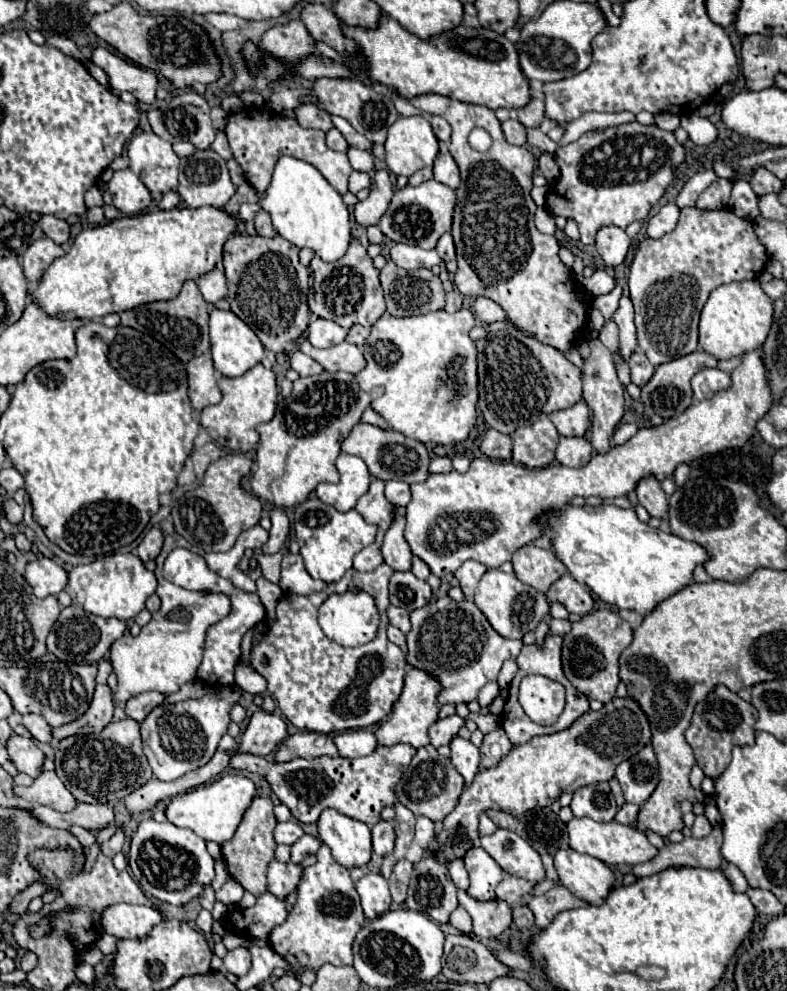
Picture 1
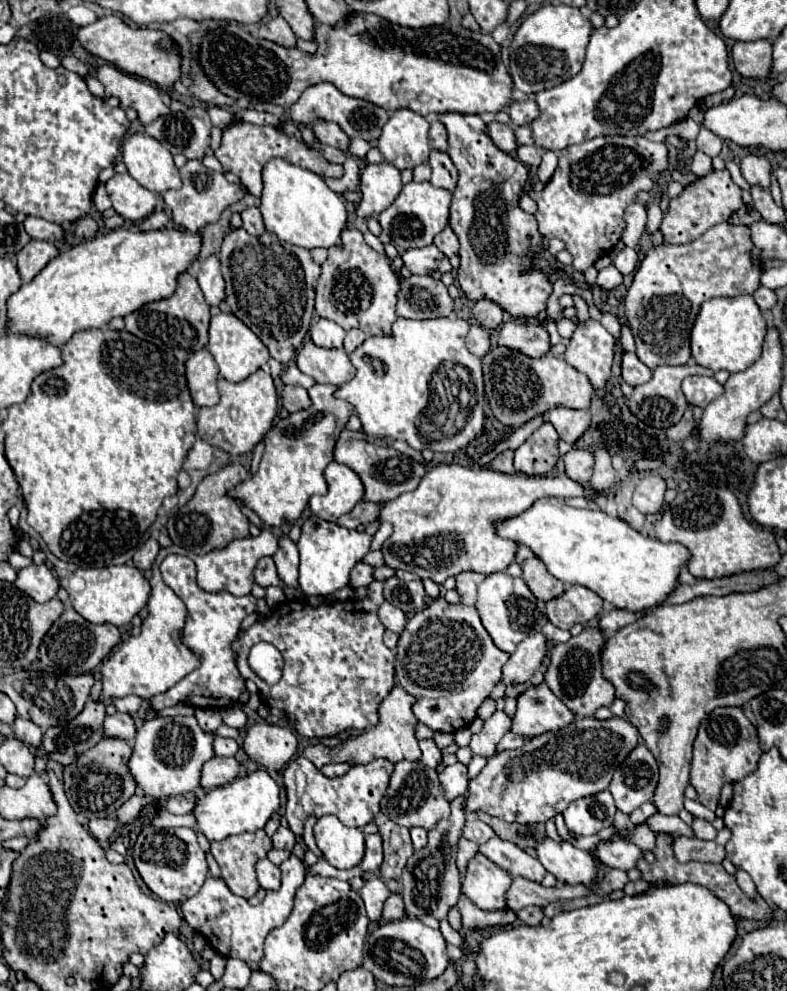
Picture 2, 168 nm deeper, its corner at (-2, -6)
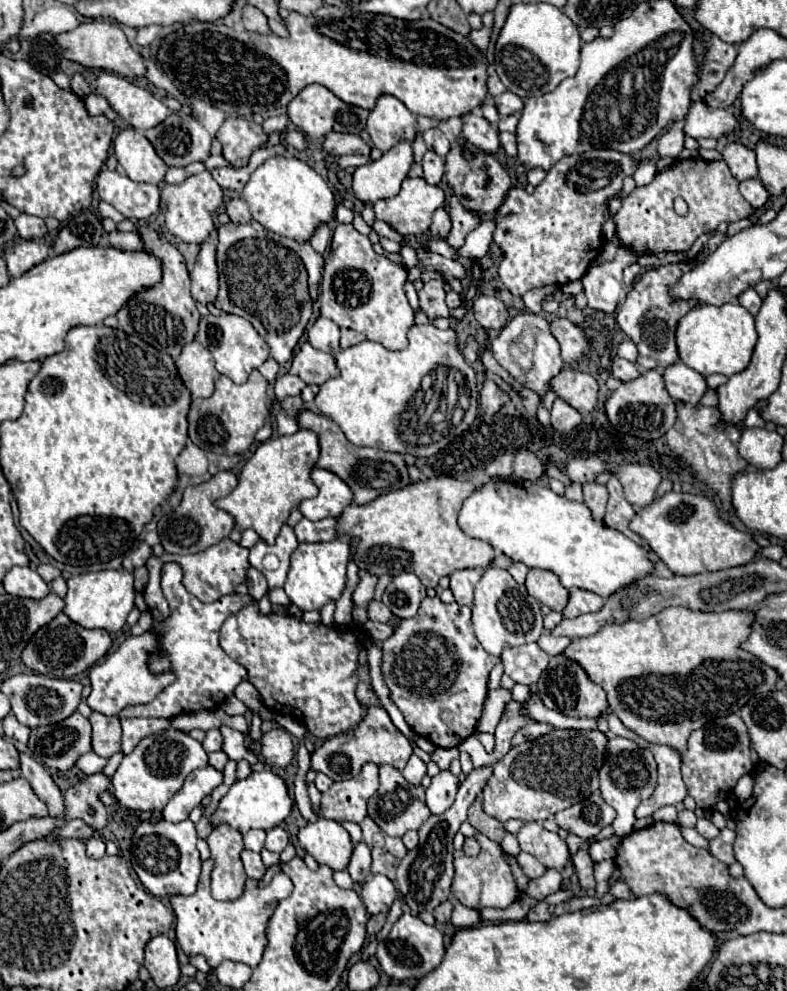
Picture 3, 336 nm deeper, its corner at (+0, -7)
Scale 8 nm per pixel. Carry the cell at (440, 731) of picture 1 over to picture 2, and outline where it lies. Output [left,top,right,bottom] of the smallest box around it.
[419,740,441,768]

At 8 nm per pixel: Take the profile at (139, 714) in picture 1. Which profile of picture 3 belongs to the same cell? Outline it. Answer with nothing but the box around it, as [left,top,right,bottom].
[89,713,121,757]

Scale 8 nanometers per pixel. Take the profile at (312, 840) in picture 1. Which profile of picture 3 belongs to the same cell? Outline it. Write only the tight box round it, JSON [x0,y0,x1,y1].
[171,858,293,969]

